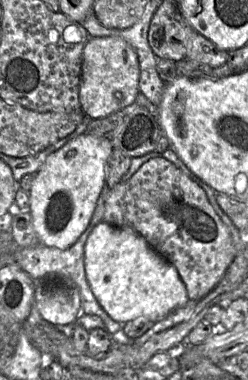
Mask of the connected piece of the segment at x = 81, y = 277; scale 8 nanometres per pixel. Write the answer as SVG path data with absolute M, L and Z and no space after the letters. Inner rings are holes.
M106 185L99 195L95 209L91 216L90 222L85 231L80 235L74 244L66 249L37 245L34 247L20 248L17 252L17 264L28 273L36 282L45 279L48 276L57 277L61 280L70 282L71 287L75 288L81 298L81 313L92 314L100 317L104 323L104 328L112 335L120 328L121 323L113 320L106 311L101 307L95 298L90 285L87 281L84 265L85 243L93 228L103 220L105 201L109 195L110 188Z

